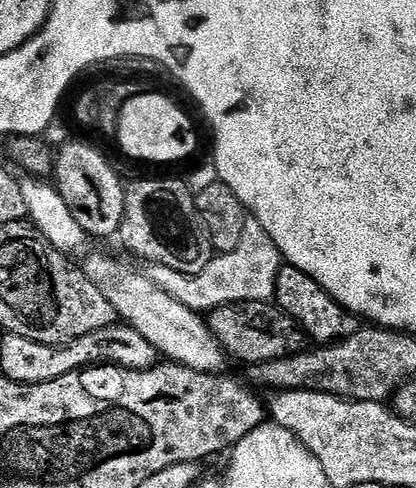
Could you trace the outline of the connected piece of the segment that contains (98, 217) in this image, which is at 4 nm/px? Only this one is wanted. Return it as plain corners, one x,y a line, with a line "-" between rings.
68,142
54,154
54,185
62,200
74,212
74,220
82,224
85,235
108,238
119,235
124,219
125,183
120,183
114,167
96,146
88,142

